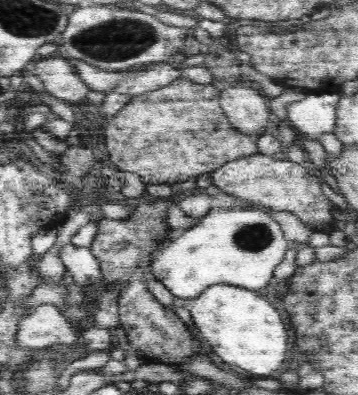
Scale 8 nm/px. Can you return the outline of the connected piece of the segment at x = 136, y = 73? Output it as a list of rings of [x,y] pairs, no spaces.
[[[67,61],[75,67],[77,75],[83,79],[85,86],[89,87],[89,90],[107,93],[115,91],[116,93],[131,95],[132,97],[157,90],[157,88],[163,88],[181,76],[181,69],[179,69],[179,67],[171,67],[171,65],[163,63],[163,61],[151,62],[140,67],[129,68],[129,70],[117,70],[117,72],[97,68],[96,66],[91,66],[81,61]]]

